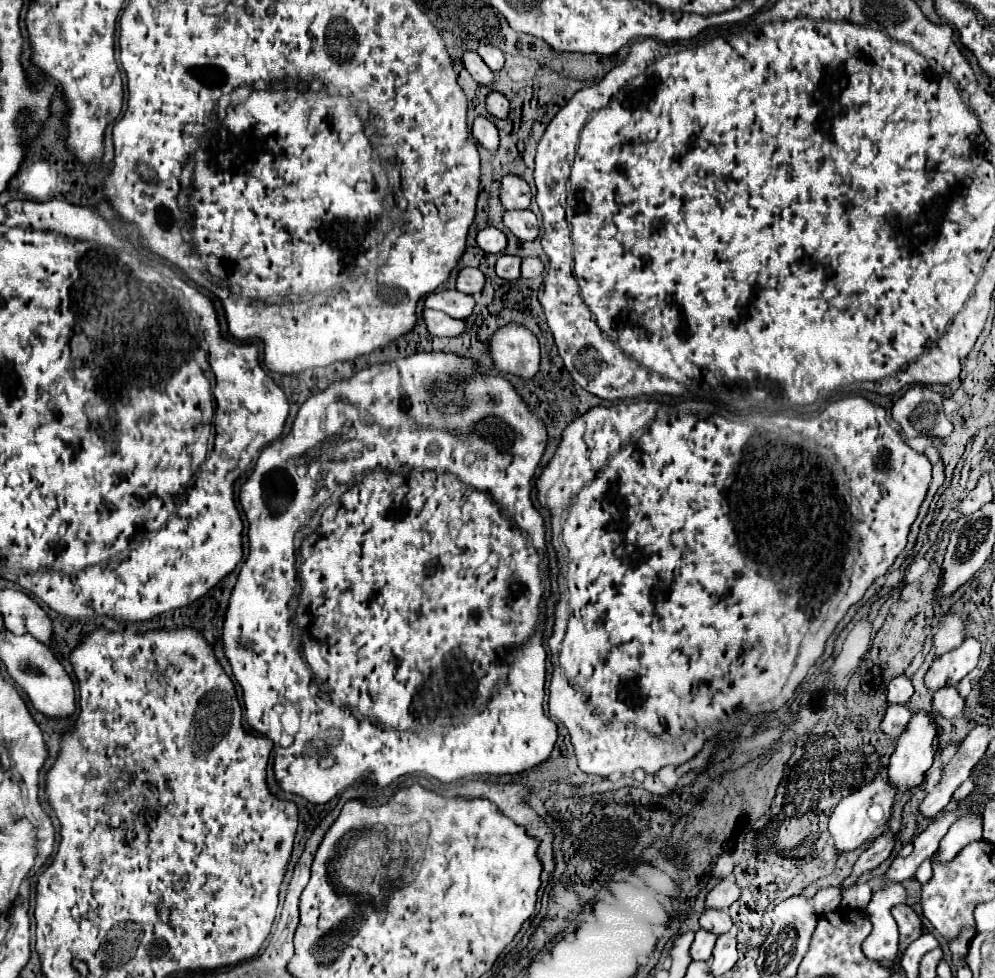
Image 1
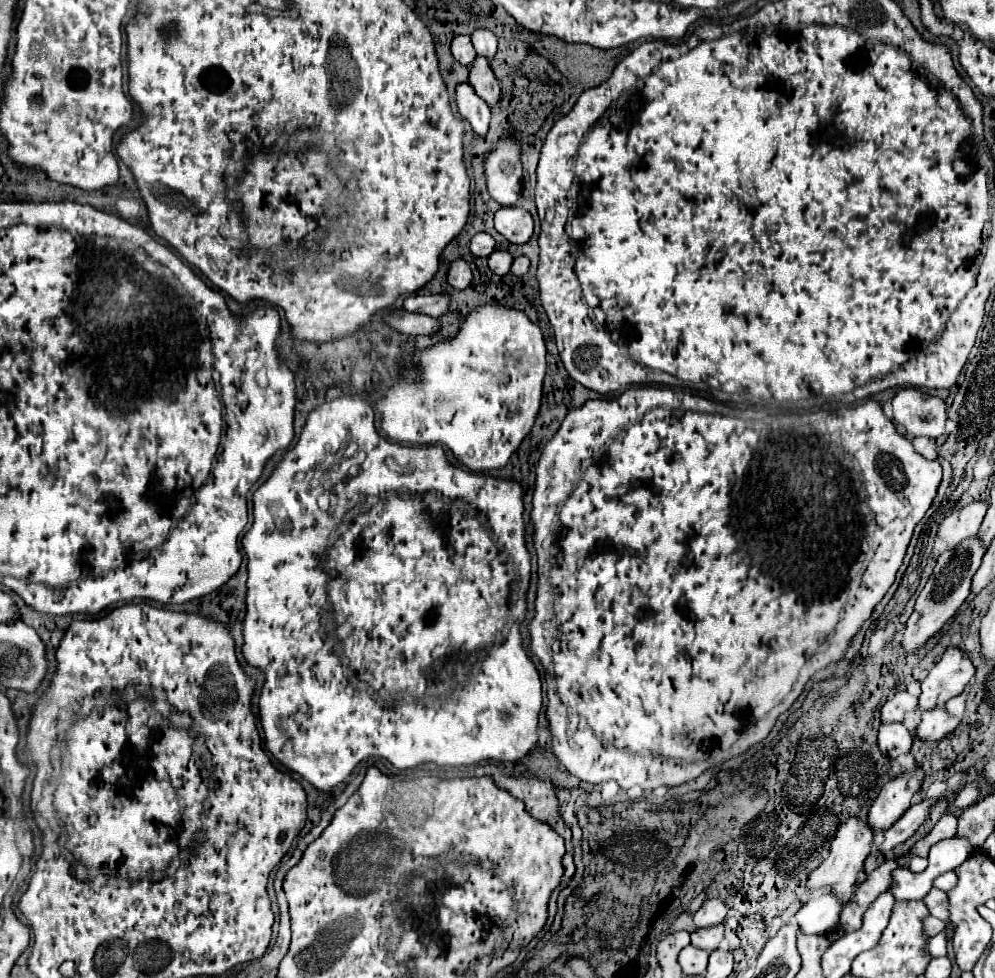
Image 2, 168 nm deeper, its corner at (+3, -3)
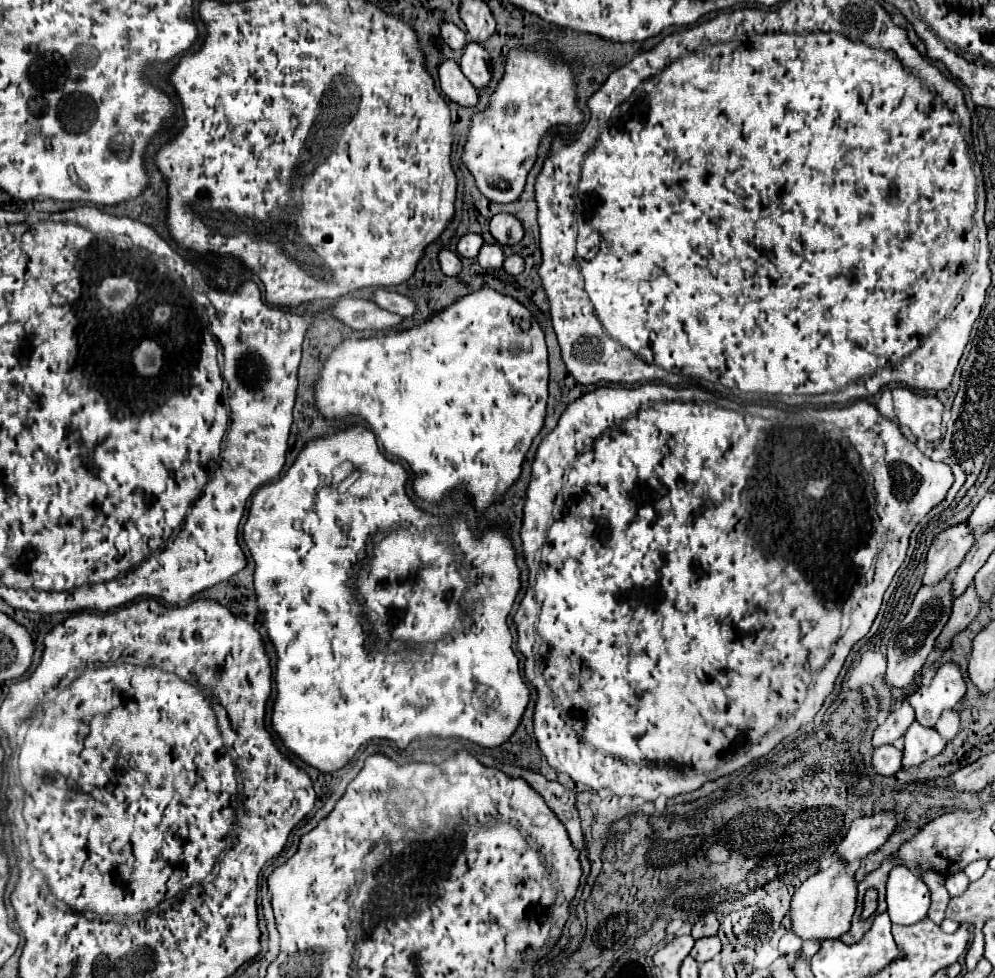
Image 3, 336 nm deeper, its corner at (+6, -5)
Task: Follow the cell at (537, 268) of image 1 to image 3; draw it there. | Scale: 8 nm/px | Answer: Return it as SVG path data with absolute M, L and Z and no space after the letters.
M512 254L504 260L504 270L510 274L522 274L524 272L524 260L518 254Z

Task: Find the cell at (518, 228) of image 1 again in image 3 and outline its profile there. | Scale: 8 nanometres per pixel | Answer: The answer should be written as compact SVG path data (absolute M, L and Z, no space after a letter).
M500 212L490 220L490 234L498 244L518 244L524 238L524 226L514 214Z

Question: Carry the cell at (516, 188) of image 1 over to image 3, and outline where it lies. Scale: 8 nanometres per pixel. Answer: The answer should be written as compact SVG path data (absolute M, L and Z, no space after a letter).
M514 50L508 54L506 72L490 106L472 116L470 136L464 146L462 162L476 178L478 190L492 202L514 202L526 184L526 176L536 160L540 138L556 124L576 128L582 112L576 108L572 70L560 60L548 60L546 54L532 50Z

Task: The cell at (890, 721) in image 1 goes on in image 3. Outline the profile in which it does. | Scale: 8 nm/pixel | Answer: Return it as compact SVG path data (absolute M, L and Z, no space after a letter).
M886 744L886 746L880 746L874 750L872 764L874 764L876 772L890 776L902 768L902 756L904 754L900 748L896 748L894 744Z

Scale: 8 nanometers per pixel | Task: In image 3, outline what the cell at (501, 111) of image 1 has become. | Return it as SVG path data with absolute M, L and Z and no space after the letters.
M470 42L464 48L460 68L462 68L464 76L472 82L474 88L478 88L478 90L488 88L488 84L492 80L492 68L490 68L490 54L484 46Z

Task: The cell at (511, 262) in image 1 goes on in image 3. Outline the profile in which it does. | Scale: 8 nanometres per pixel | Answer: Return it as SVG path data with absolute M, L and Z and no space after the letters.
M484 244L482 246L482 252L478 254L478 264L482 268L490 268L490 270L496 270L496 268L502 268L504 264L504 252L498 248L498 246L490 246L490 244Z

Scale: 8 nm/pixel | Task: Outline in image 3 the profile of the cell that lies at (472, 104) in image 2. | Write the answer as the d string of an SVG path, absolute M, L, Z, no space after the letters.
M446 60L438 68L438 82L442 92L462 108L478 106L478 90L470 84L470 80L462 74L454 60Z

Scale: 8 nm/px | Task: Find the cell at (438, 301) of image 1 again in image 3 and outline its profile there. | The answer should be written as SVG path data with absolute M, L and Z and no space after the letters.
M378 288L372 296L372 300L388 310L388 312L394 312L394 314L400 314L400 316L412 316L416 312L416 306L410 298L398 294L398 292L390 292L390 290L384 290L384 288Z

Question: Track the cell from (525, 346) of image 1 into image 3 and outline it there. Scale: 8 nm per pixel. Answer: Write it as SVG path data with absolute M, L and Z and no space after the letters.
M486 286L480 288L478 292L472 292L464 298L460 298L450 308L432 316L428 322L424 322L412 330L404 330L398 334L386 334L386 336L374 336L374 338L366 338L366 340L340 342L336 346L336 350L324 362L324 368L322 368L320 380L318 380L318 392L316 392L318 410L326 418L338 418L338 416L342 418L346 414L360 416L362 422L366 420L366 426L375 434L378 443L382 442L386 452L390 452L410 464L410 468L416 474L414 490L418 496L422 496L430 502L440 502L450 488L456 488L462 484L466 488L466 492L474 496L474 506L478 512L482 512L490 502L494 502L502 492L506 492L506 488L512 486L514 480L520 476L522 460L524 460L534 436L542 428L544 414L546 414L546 398L548 398L548 350L546 350L542 328L536 326L536 320L532 318L532 314L518 300L498 294L496 290L486 288Z

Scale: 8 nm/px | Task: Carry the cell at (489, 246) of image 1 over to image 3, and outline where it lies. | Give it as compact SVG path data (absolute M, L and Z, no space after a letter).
M466 234L466 236L462 236L460 242L458 242L458 252L460 252L462 256L474 260L474 258L478 256L482 244L484 244L484 240L482 240L480 234Z

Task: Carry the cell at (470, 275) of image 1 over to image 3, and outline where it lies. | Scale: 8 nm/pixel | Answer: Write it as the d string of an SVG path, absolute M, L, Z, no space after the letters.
M442 250L440 256L438 256L438 260L440 260L442 272L444 272L446 276L458 276L458 274L462 272L462 262L460 262L460 258L458 258L454 252Z

